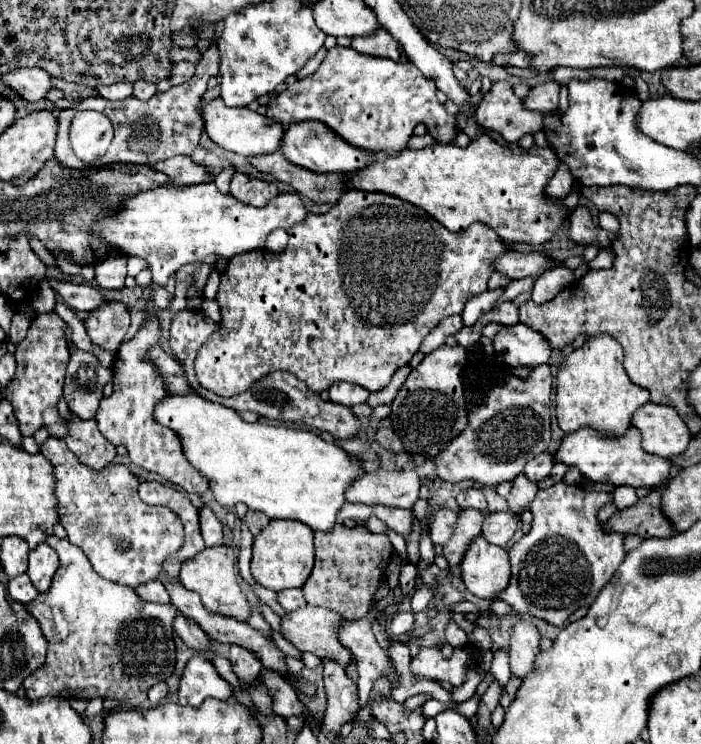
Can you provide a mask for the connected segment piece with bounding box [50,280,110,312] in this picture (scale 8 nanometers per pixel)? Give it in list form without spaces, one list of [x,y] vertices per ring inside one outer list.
[[[50,280],[50,286],[64,298],[64,302],[76,312],[92,312],[102,304],[108,304],[102,292],[90,284],[72,284],[72,282],[56,282]]]

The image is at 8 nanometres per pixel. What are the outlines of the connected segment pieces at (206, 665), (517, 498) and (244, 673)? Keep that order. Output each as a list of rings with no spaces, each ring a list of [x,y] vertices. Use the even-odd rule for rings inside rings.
[[[202,656],[190,658],[184,668],[180,688],[178,688],[178,704],[182,706],[200,706],[204,698],[228,700],[232,698],[232,686],[216,674],[210,660]]]
[[[518,474],[514,480],[512,480],[514,488],[510,492],[510,496],[506,498],[508,500],[508,506],[514,514],[520,514],[522,510],[530,508],[532,500],[536,498],[536,492],[538,492],[538,484],[524,478],[524,474]]]
[[[232,644],[228,660],[232,662],[234,672],[238,674],[238,678],[240,678],[244,684],[254,682],[256,676],[262,672],[260,658],[256,658],[256,654],[252,654],[252,650],[244,650],[242,646]]]

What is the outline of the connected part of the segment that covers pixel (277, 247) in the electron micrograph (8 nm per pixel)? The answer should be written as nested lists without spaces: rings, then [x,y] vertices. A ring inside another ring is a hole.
[[[274,230],[274,234],[268,236],[266,240],[266,248],[272,250],[274,254],[280,254],[280,250],[286,248],[286,244],[288,244],[288,234],[284,230]]]

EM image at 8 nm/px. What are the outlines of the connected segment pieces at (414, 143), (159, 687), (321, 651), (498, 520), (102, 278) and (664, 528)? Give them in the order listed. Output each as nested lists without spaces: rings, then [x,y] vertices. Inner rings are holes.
[[[430,134],[410,136],[410,140],[408,140],[408,148],[426,148],[426,146],[432,146],[432,144],[438,144],[438,140]]]
[[[158,682],[156,686],[152,686],[152,690],[148,690],[148,700],[150,700],[150,704],[152,704],[152,706],[158,706],[158,704],[162,702],[162,698],[166,696],[166,692],[168,692],[166,682]]]
[[[306,606],[282,618],[282,634],[302,652],[312,652],[322,660],[336,658],[336,662],[348,666],[352,654],[348,654],[348,650],[340,646],[340,638],[336,638],[336,626],[340,626],[340,622],[344,622],[344,618],[328,608]]]
[[[496,512],[484,522],[484,538],[490,544],[504,546],[516,532],[518,518],[512,512]]]
[[[126,256],[108,258],[96,264],[96,282],[100,288],[120,290],[124,288],[124,278],[126,278]]]
[[[652,490],[648,496],[640,498],[634,506],[616,512],[604,526],[610,532],[630,532],[644,538],[668,538],[674,534],[672,522],[662,512],[662,492]]]

